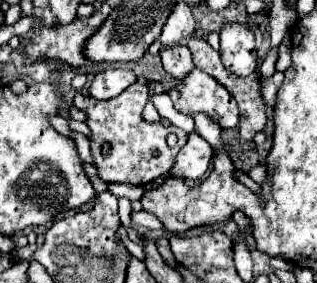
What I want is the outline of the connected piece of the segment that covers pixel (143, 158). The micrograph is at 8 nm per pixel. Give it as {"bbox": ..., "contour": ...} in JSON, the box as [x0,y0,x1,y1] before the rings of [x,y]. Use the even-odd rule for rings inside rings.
{"bbox":[73,83,187,185],"contour":[[[133,83],[121,95],[107,99],[107,101],[91,99],[89,95],[83,95],[83,93],[75,95],[75,99],[73,99],[75,105],[87,113],[85,123],[91,129],[91,155],[93,155],[101,181],[147,185],[171,169],[177,151],[187,143],[185,131],[181,131],[173,125],[163,127],[161,123],[149,123],[143,119],[143,107],[147,103],[147,97],[149,97],[147,85],[143,85],[143,83]],[[169,133],[175,133],[179,137],[175,147],[167,145]],[[103,141],[111,143],[111,155],[107,155],[107,157],[101,155]],[[153,151],[159,151],[159,155],[153,155]]]}

